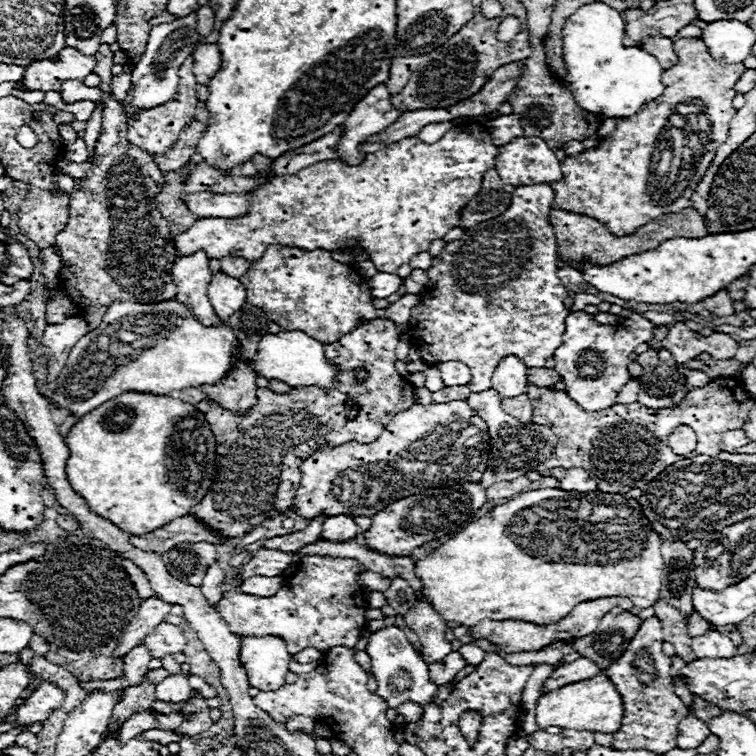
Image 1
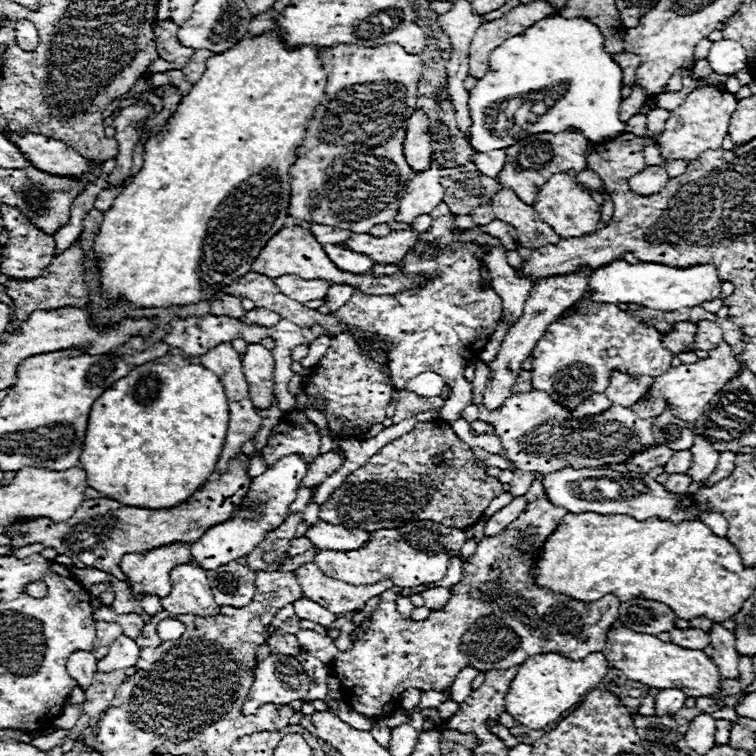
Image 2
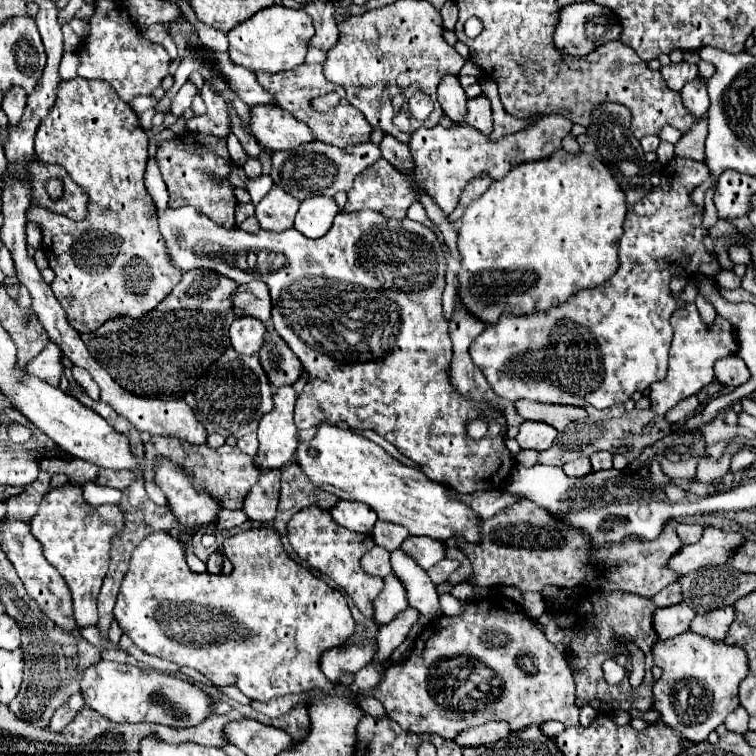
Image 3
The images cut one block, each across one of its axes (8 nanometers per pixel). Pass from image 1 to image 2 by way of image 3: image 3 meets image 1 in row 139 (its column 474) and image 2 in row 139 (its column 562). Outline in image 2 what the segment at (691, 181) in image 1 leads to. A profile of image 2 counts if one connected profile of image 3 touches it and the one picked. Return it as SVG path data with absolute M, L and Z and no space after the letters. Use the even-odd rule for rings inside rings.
M702 86L698 90L694 90L686 102L672 110L664 132L654 136L658 150L664 158L682 158L682 160L694 160L698 154L702 154L704 150L720 150L722 148L722 140L728 132L728 124L732 118L732 112L736 108L736 98L734 94L728 94L726 90L718 90L712 86Z

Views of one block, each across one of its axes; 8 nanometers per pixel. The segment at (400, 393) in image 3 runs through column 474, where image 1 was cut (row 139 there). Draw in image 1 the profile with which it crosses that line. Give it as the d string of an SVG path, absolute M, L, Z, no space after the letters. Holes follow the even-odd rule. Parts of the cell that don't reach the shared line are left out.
M470 124L470 126L456 126L456 128L448 130L436 144L424 144L424 142L420 142L416 136L404 138L404 140L394 142L394 144L388 144L388 146L384 146L380 152L368 154L366 160L362 162L362 166L356 166L356 168L354 168L354 166L346 166L344 162L338 162L338 160L316 162L316 164L312 164L312 166L308 166L308 168L304 168L304 170L300 170L300 172L296 172L296 174L276 176L274 180L270 180L268 184L264 184L264 186L260 186L256 192L252 192L250 198L254 198L254 206L250 206L250 214L246 214L246 216L242 216L242 218L202 218L202 220L196 220L196 224L194 224L190 230L186 230L186 232L182 232L182 234L178 234L178 236L174 238L176 252L178 252L178 256L188 256L188 254L196 254L198 250L202 250L202 252L206 252L208 258L218 258L218 260L222 260L222 258L226 258L226 256L240 256L240 258L244 258L244 260L248 260L248 262L254 262L254 260L258 260L258 258L264 254L264 250L266 250L268 246L272 246L272 244L294 246L294 248L302 248L302 250L314 250L314 248L340 250L340 248L352 248L352 246L356 246L356 248L362 248L362 250L368 252L368 256L370 256L370 260L374 262L374 266L376 266L378 272L390 272L390 274L394 274L400 266L408 264L414 254L426 252L432 240L444 238L444 234L446 234L450 228L454 228L454 226L460 224L460 212L462 212L462 208L478 194L478 190L480 190L480 186L482 186L482 176L484 176L486 170L494 168L496 156L498 156L498 148L492 144L490 134L488 134L482 126Z

